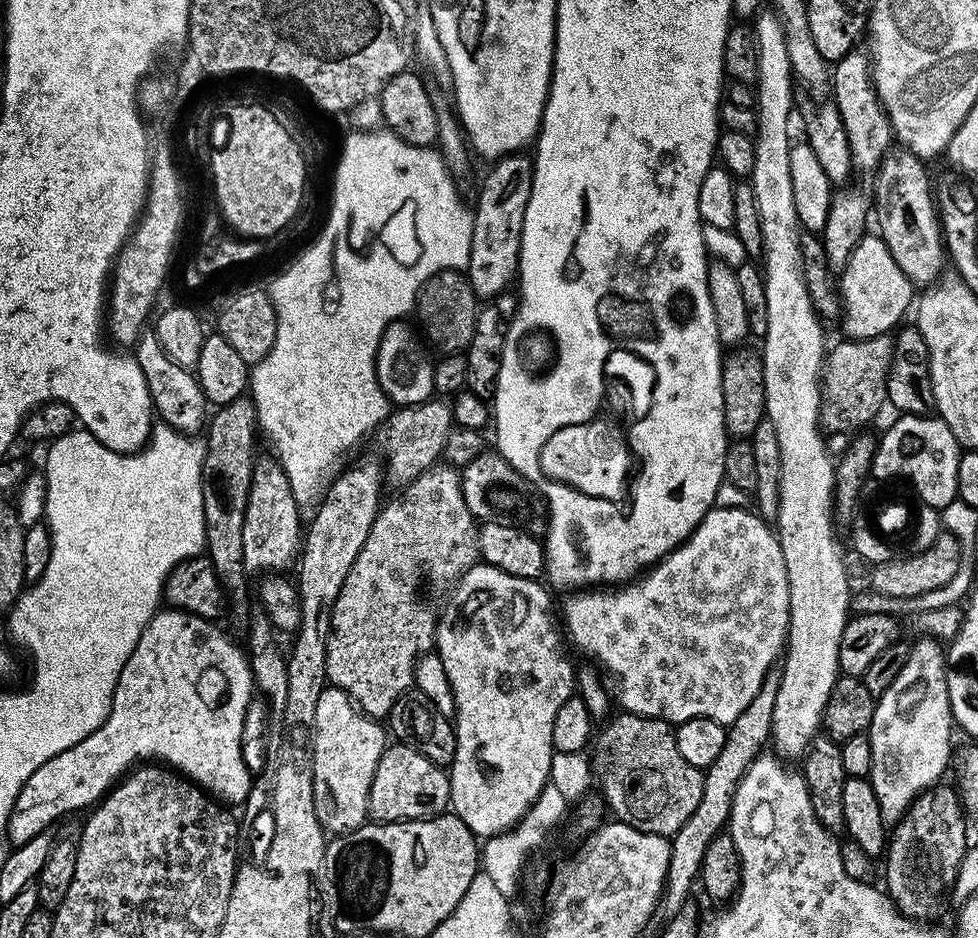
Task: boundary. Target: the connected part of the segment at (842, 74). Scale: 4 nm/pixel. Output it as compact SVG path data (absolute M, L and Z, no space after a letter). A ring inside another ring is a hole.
M864 50L846 53L841 60L835 61L831 73L831 99L836 100L834 108L840 117L840 123L844 125L844 133L852 151L853 173L857 177L859 175L875 177L881 161L893 147L894 133L888 115L876 96L876 87L872 85L872 61L869 53Z

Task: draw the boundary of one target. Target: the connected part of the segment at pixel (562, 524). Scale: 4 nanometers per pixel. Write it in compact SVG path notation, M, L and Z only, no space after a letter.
M550 484L550 486L542 486L542 490L539 492L542 499L548 503L548 512L552 515L548 520L548 524L546 520L546 532L548 528L548 537L543 537L542 540L546 557L546 576L549 576L560 588L572 588L568 590L584 590L589 586L620 586L625 582L631 581L633 577L637 575L638 570L644 570L649 566L655 565L657 562L663 560L669 552L673 552L679 544L683 544L684 541L688 539L688 535L698 526L698 522L702 522L704 516L701 514L700 510L706 510L704 506L714 506L713 504L706 504L706 502L709 502L706 498L704 498L704 500L702 500L702 498L698 500L698 498L668 496L668 492L662 492L662 490L660 490L660 492L652 492L650 486L644 484L644 486L638 488L638 500L636 500L636 512L634 512L634 510L630 510L628 506L624 506L624 492L622 492L618 498L610 498L608 502L592 502L592 500L588 500L588 496L586 496L584 492L570 492L568 488L572 488L572 484L560 484L560 486L552 486L552 484Z

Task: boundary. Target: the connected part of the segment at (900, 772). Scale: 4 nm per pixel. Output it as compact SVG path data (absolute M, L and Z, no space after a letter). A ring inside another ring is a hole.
M938 639L916 641L908 649L906 666L898 670L898 678L878 697L872 725L866 730L872 755L866 778L874 786L874 794L878 794L878 806L882 806L882 818L888 826L896 825L922 792L941 783L940 775L952 760L954 721L948 697L946 652Z

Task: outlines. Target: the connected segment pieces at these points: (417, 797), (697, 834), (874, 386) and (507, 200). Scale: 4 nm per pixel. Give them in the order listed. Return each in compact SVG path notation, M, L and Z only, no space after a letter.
M392 742L387 745L382 754L382 758L378 758L378 770L374 770L374 782L370 782L370 798L368 799L368 815L373 821L382 824L397 824L400 820L426 820L429 816L441 815L449 807L450 804L450 782L448 781L448 773L443 767L434 762L430 762L430 758L426 758L426 754L422 754L418 750L414 750L409 744L401 744Z
M779 667L769 668L758 694L734 718L732 724L727 725L726 743L722 745L722 751L718 759L710 762L710 766L703 769L704 785L702 786L702 799L698 801L698 807L686 822L673 836L670 837L670 866L666 870L666 882L664 883L664 895L658 905L661 913L675 914L689 899L688 894L697 883L702 866L702 858L706 854L706 846L729 823L732 815L732 799L738 790L738 782L746 774L746 770L752 765L753 760L761 755L764 743L767 745L772 738L772 723L774 722L774 701L778 699L778 686L780 685Z
M885 334L873 340L844 338L841 341L833 352L831 349L827 353L822 369L820 422L829 433L856 432L866 427L886 408L888 398L888 369L892 366L893 337Z
M523 151L513 152L510 156L501 156L499 160L491 165L488 177L480 188L480 197L474 204L474 215L472 218L472 245L470 246L470 258L466 275L468 283L472 285L472 291L477 297L496 296L508 288L508 283L515 281L520 266L520 247L522 246L522 226L526 206L530 202L530 190L532 189L532 169L534 160L531 155Z

